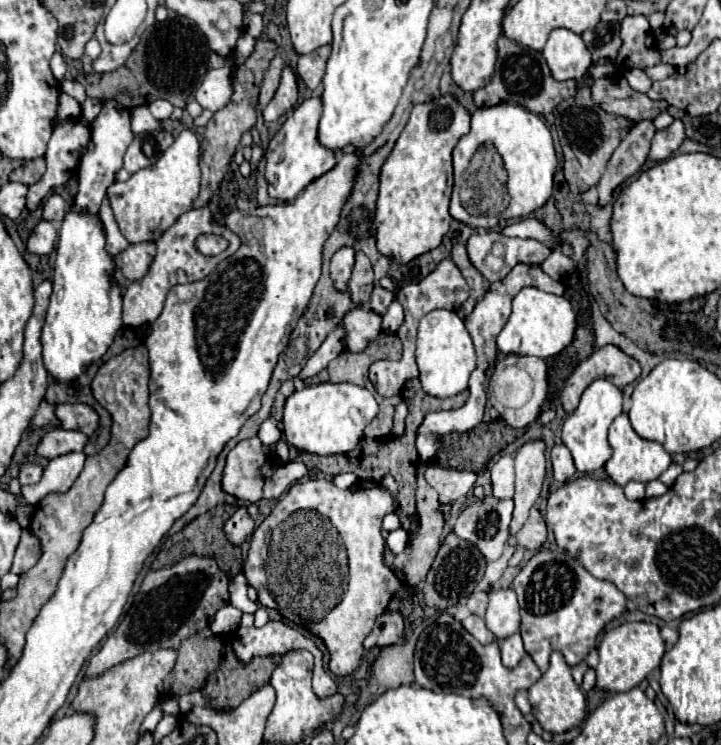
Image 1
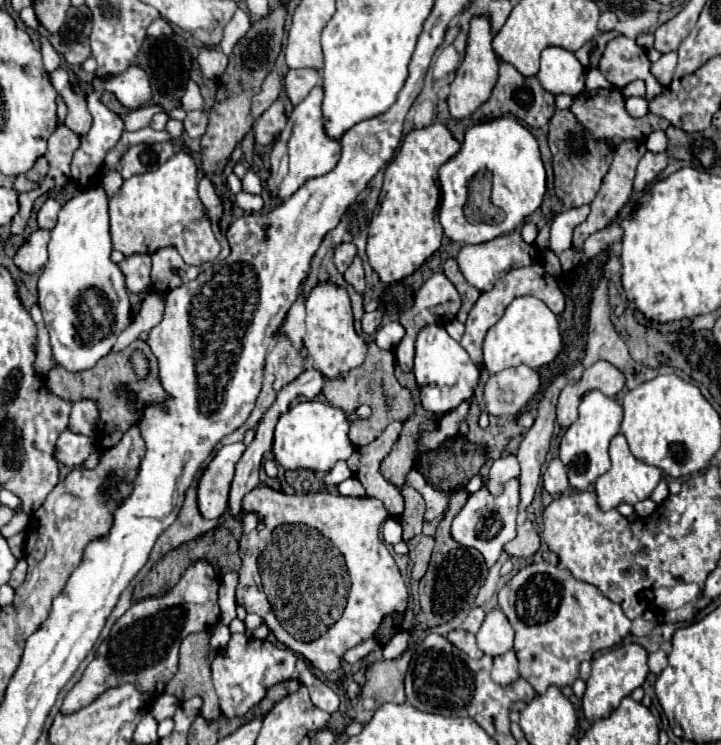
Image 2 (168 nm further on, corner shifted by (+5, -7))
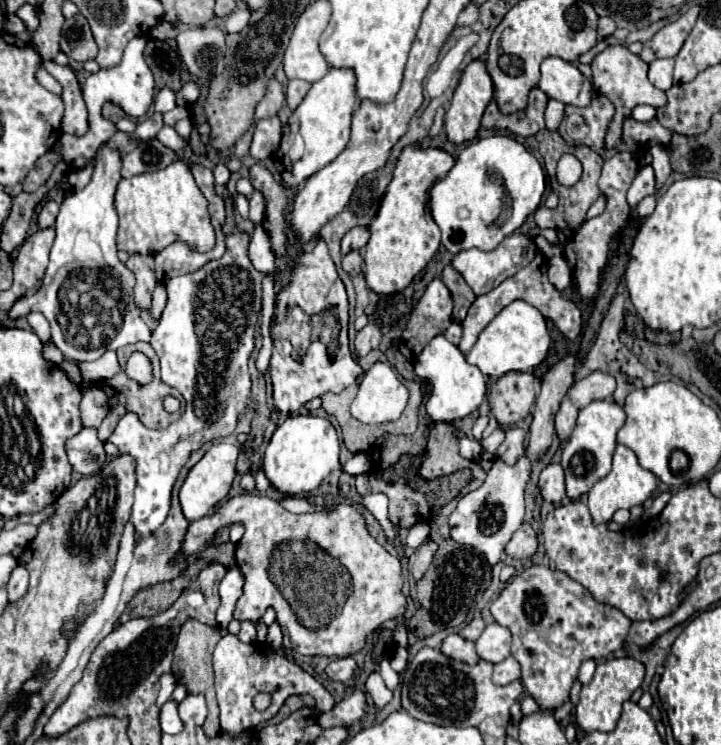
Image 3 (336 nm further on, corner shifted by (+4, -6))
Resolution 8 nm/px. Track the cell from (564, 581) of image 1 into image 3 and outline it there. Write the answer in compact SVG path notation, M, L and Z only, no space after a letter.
M530 566L514 576L500 596L492 602L490 612L494 620L512 632L512 656L522 666L522 684L540 708L558 708L568 700L568 692L578 678L578 668L584 660L602 660L624 646L632 620L608 604L600 604L576 580L560 570L548 566Z

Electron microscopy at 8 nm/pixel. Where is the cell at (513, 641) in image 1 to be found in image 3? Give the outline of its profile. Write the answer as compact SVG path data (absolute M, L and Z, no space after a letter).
M508 656L506 660L494 664L494 676L492 676L494 684L504 686L504 684L510 684L514 680L520 680L520 664L516 662L516 658Z

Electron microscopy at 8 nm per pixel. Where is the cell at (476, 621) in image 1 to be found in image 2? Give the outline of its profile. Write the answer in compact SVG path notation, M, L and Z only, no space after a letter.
M461 627L455 629L455 631L451 631L451 633L447 635L447 639L449 639L457 649L461 649L463 653L467 653L471 659L481 659L481 657L483 657L483 653L479 651L479 647L477 647L477 643L475 643L475 635L463 631Z

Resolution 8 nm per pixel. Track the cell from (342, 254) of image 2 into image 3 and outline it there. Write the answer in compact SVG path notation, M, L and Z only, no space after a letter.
M360 226L352 228L352 230L342 238L342 254L348 254L348 252L352 252L352 250L360 250L360 248L366 244L368 238L370 238L370 234L368 234L366 228L360 228Z

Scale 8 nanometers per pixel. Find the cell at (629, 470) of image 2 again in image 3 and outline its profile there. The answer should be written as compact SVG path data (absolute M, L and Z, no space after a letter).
M618 444L616 452L614 452L614 460L612 460L612 472L606 478L598 480L592 486L592 490L588 492L588 508L594 518L594 524L612 520L612 514L620 508L632 508L636 504L644 504L644 500L650 498L652 492L656 490L656 482L658 482L658 478L650 470L644 470L638 464L636 454L628 446Z

